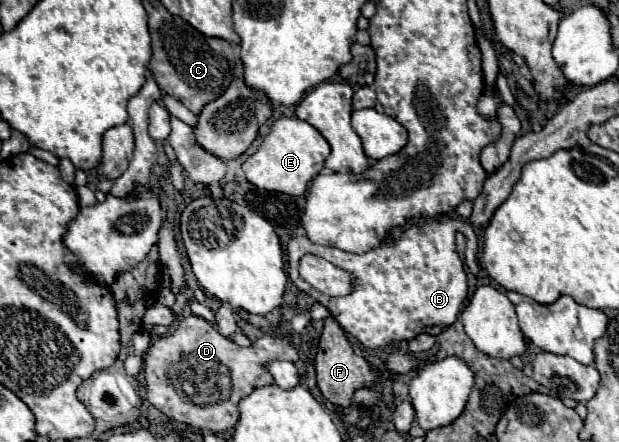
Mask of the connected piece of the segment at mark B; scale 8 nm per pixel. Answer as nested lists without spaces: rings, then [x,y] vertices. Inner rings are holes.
[[[438,216],[438,218],[428,218],[424,224],[412,224],[404,230],[402,236],[398,238],[386,238],[380,246],[364,252],[364,254],[350,254],[338,248],[324,248],[318,244],[312,244],[306,236],[296,236],[288,242],[286,254],[288,254],[288,274],[290,280],[298,286],[298,290],[306,292],[312,296],[316,302],[326,306],[334,320],[350,334],[354,336],[360,344],[368,348],[382,348],[388,346],[388,342],[400,342],[400,340],[412,340],[422,332],[430,334],[440,334],[444,328],[452,326],[458,318],[458,312],[462,308],[462,302],[466,300],[468,288],[466,288],[466,272],[464,264],[456,252],[456,238],[454,234],[458,230],[472,230],[470,222],[458,216]],[[304,254],[318,254],[326,260],[332,260],[334,264],[356,264],[356,286],[354,292],[342,298],[330,298],[326,294],[320,294],[318,290],[310,288],[300,276],[298,276],[298,262]]]

